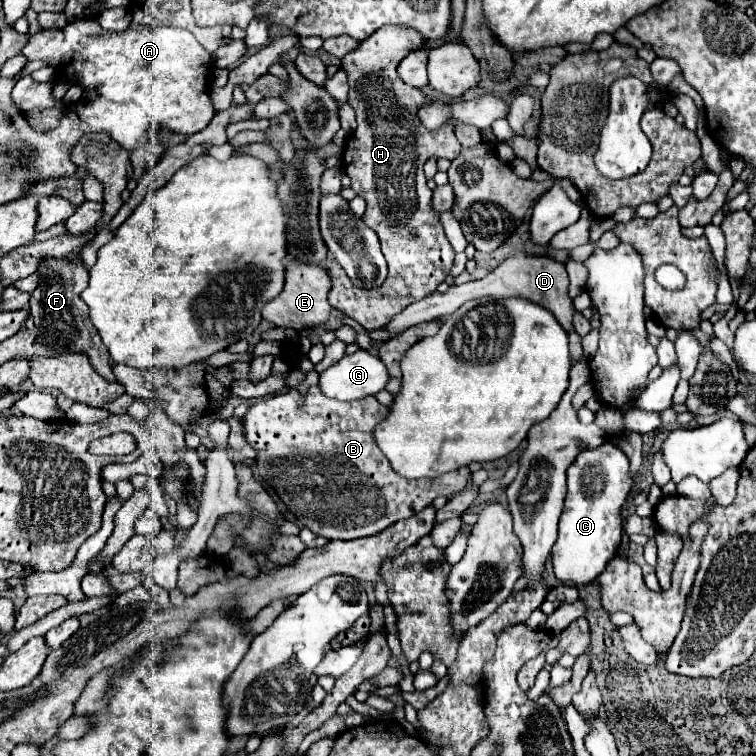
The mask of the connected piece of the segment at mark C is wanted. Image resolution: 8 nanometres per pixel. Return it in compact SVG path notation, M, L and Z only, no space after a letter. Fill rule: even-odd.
M606 440L606 444L600 444L594 450L582 448L582 452L578 452L574 464L568 468L568 494L564 498L564 512L560 516L558 542L552 548L552 566L554 566L554 574L558 580L570 582L572 586L590 584L606 568L608 560L612 560L616 556L616 550L618 550L620 538L622 538L620 510L622 510L630 490L632 490L632 484L634 484L634 476L630 472L628 456L620 450L620 446L617 446L614 441ZM588 466L594 466L598 472L604 474L604 490L586 490L584 474L586 474Z

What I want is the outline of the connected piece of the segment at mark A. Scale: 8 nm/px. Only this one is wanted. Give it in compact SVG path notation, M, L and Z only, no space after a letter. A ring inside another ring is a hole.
M82 18L82 20L80 20L80 22L72 22L72 24L68 24L68 26L66 26L66 28L62 28L62 30L40 30L40 32L36 32L36 34L32 34L32 36L30 36L30 40L28 40L28 44L26 44L26 46L24 46L24 50L22 50L22 54L24 54L24 56L26 56L26 58L28 58L28 60L44 60L44 62L48 62L48 64L50 64L50 66L54 66L54 68L56 68L56 70L60 70L60 68L62 68L62 76L74 76L74 78L76 78L76 80L78 80L78 84L80 84L80 86L82 86L82 88L96 88L96 90L98 90L98 94L100 94L100 96L102 96L102 98L106 98L106 100L112 100L112 102L128 102L128 100L132 100L132 102L136 102L136 106L138 106L138 116L140 116L140 130L142 130L142 132L144 132L144 138L142 138L142 140L140 140L140 142L138 142L138 144L136 144L136 146L134 146L134 148L132 148L132 150L127 150L127 151L128 151L128 154L129 154L129 164L130 164L130 154L132 154L132 152L134 152L134 150L136 150L136 148L138 148L138 146L140 146L140 144L142 144L142 142L146 142L146 140L148 140L148 132L150 132L150 124L164 124L164 126L166 126L166 128L168 128L168 130L172 130L172 132L174 132L174 134L172 134L172 136L186 136L186 138L188 138L188 136L190 136L190 134L194 134L194 132L200 132L200 130L202 130L202 124L206 124L206 122L210 122L210 121L211 121L211 120L212 120L212 116L214 116L214 110L212 110L212 102L210 102L210 84L208 84L208 78L206 78L206 76L208 76L208 72L210 72L210 68L212 68L212 56L210 56L210 54L208 54L208 52L206 52L206 50L204 50L204 48L202 48L202 46L200 46L200 44L198 44L198 42L196 42L196 40L194 40L194 36L192 36L192 34L190 34L190 32L186 32L186 30L182 30L182 28L152 28L152 30L150 30L150 28L148 28L148 26L144 26L144 24L130 24L130 30L126 30L126 32L106 32L106 30L104 30L104 28L100 28L100 24L98 24L98 20L96 20L96 18Z

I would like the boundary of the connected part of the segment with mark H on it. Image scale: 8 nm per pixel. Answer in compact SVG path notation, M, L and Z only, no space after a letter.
M382 26L382 30L374 32L366 40L362 40L356 46L356 50L348 52L340 60L342 70L346 70L346 74L348 74L348 86L350 86L348 104L356 110L356 120L358 120L358 128L354 130L354 136L350 138L350 142L344 148L342 164L344 164L344 172L350 176L352 190L366 200L366 212L362 216L362 222L368 228L372 228L380 240L382 254L386 256L386 262L388 262L388 278L378 288L380 296L358 296L358 286L350 284L348 276L342 272L342 268L338 268L338 262L328 260L326 272L332 278L332 290L328 294L328 302L332 308L358 320L366 330L386 326L408 304L422 300L428 294L436 292L438 284L442 284L444 278L450 274L450 268L454 262L454 248L444 234L438 212L434 212L434 208L432 208L432 190L426 186L426 176L424 176L422 166L430 156L454 160L458 156L458 152L462 150L462 146L454 136L452 124L444 124L440 130L434 130L434 132L428 132L420 124L416 112L426 100L430 100L430 96L424 96L418 88L406 86L396 72L398 60L402 60L410 50L418 48L418 44L422 44L422 42L424 42L424 38L410 28Z

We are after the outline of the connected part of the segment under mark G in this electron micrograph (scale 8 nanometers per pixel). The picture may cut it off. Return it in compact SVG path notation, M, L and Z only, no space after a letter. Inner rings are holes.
M356 350L324 370L320 374L318 388L328 398L358 400L384 390L388 380L390 376L386 366L378 356L372 356L366 350Z

